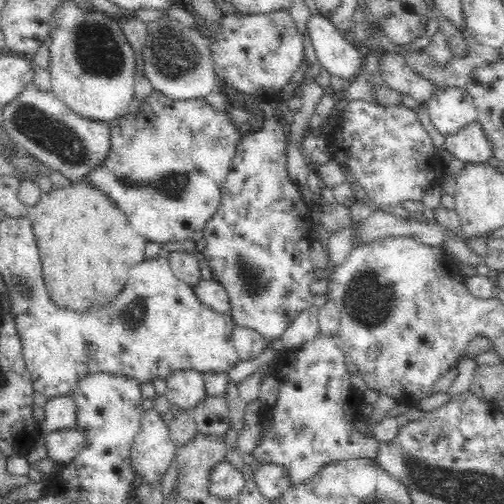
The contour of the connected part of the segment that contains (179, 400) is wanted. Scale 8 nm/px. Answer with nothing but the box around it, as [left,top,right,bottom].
[165,369,208,411]

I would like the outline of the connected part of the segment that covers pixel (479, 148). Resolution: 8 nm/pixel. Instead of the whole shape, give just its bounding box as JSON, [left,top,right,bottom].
[444,121,492,163]

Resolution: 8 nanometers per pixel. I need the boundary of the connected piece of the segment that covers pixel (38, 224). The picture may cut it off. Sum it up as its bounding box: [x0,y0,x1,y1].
[26,179,149,309]

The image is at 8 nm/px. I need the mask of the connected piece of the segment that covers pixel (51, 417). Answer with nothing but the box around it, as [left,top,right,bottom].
[40,396,78,435]

